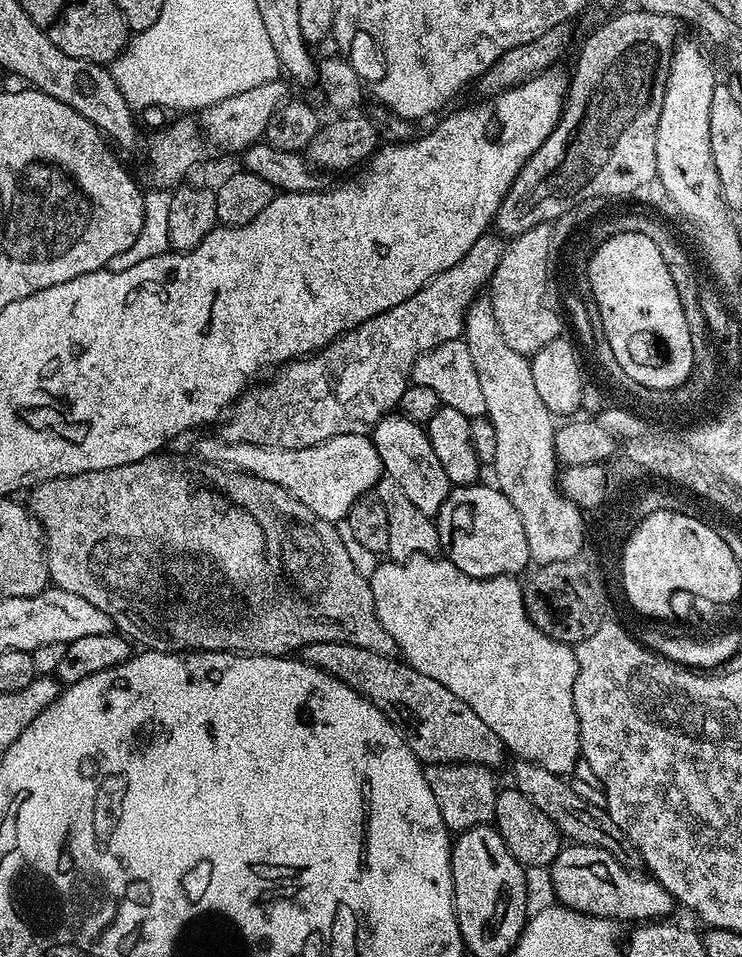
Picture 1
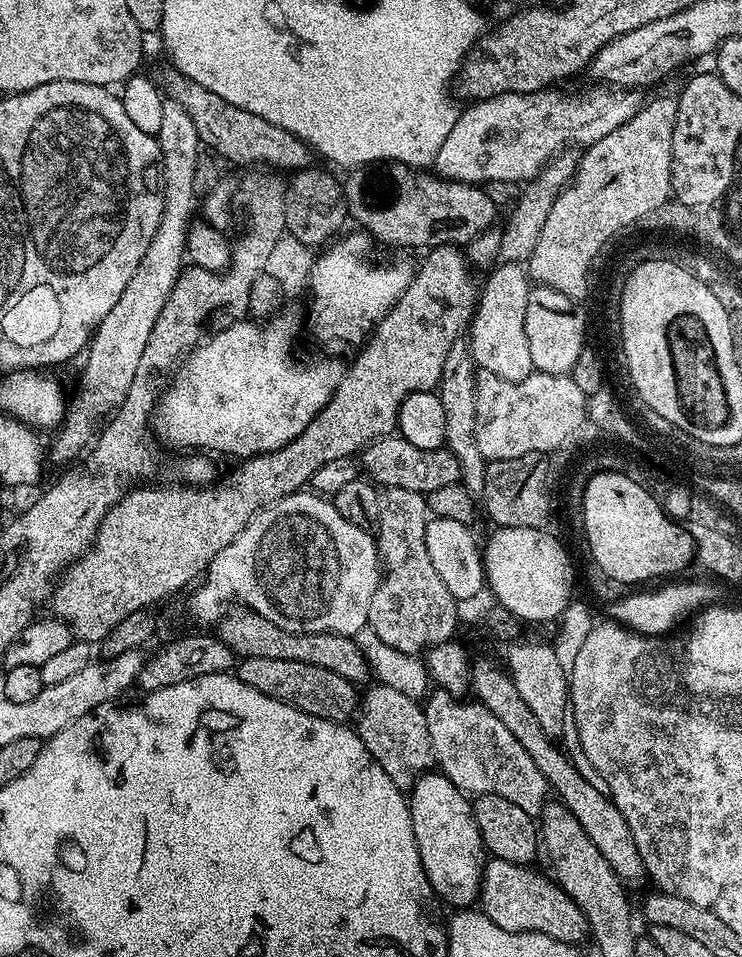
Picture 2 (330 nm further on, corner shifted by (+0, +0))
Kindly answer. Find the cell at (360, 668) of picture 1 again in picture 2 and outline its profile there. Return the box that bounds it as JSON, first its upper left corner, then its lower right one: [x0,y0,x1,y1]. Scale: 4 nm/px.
[234,656,358,721]

